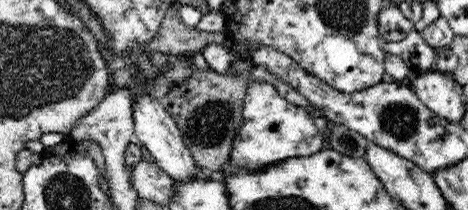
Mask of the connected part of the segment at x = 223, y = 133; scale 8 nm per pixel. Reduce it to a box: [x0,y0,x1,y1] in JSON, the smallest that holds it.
[161,65,309,174]

